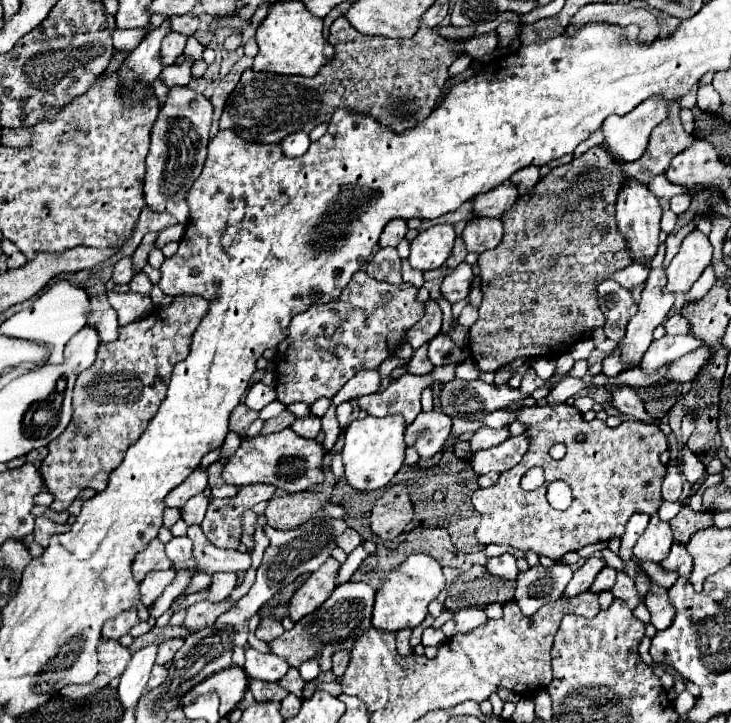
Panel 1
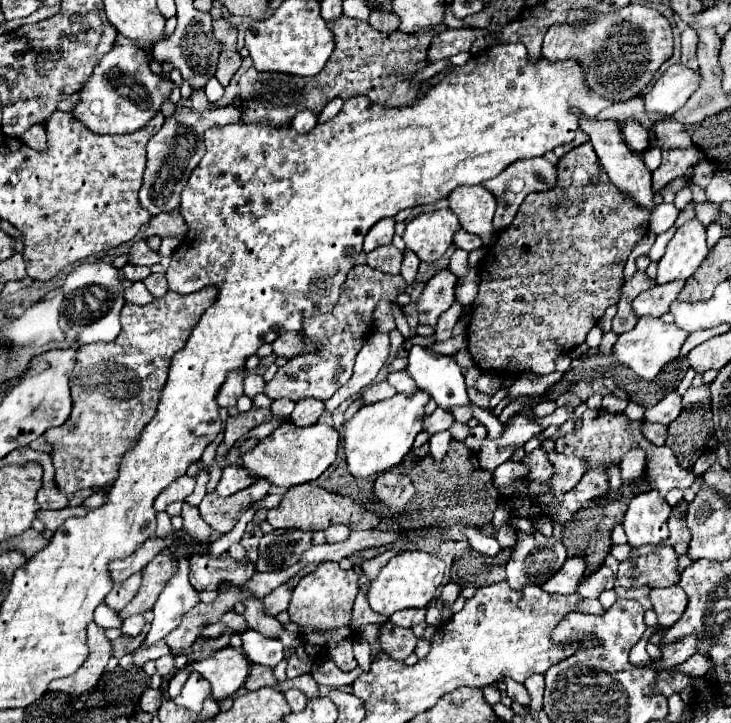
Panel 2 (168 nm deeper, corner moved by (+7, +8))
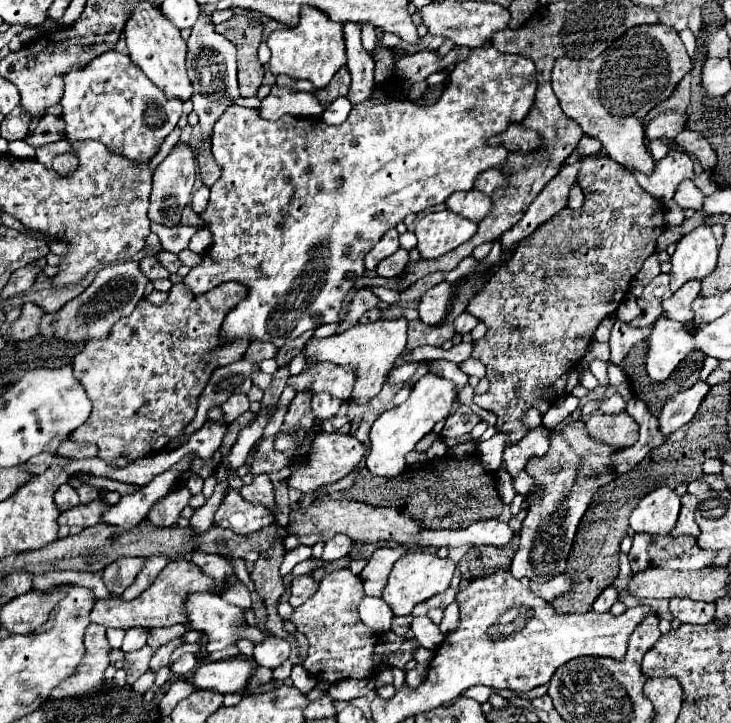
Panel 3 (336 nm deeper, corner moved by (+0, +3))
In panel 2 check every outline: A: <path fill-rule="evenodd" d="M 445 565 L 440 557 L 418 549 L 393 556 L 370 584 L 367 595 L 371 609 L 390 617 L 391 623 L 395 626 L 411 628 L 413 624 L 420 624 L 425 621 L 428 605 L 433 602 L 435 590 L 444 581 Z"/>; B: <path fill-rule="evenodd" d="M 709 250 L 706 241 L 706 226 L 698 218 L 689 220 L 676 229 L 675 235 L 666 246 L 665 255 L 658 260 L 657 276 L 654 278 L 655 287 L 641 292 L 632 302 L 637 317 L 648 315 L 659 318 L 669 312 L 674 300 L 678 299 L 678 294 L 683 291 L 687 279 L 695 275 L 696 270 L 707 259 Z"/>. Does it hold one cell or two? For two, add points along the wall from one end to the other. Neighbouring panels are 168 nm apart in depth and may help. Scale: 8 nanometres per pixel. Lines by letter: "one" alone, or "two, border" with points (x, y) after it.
A: two, border (427, 606), (398, 609), (390, 617)
B: two, border (686, 280), (674, 279), (656, 284)

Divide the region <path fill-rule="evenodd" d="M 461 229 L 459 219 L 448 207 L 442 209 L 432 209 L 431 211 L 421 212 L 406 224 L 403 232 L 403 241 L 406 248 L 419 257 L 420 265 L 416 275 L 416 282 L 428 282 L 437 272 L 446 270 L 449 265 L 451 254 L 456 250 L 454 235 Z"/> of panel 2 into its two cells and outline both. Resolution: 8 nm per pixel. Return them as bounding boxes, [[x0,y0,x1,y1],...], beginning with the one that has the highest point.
[[403,207,461,263],[416,244,456,282]]

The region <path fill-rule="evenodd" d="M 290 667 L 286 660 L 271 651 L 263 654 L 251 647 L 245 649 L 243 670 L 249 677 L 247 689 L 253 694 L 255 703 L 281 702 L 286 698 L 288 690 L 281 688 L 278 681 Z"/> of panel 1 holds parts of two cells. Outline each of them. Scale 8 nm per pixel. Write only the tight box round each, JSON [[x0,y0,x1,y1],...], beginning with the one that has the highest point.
[[243,647,290,683],[247,679,289,703]]

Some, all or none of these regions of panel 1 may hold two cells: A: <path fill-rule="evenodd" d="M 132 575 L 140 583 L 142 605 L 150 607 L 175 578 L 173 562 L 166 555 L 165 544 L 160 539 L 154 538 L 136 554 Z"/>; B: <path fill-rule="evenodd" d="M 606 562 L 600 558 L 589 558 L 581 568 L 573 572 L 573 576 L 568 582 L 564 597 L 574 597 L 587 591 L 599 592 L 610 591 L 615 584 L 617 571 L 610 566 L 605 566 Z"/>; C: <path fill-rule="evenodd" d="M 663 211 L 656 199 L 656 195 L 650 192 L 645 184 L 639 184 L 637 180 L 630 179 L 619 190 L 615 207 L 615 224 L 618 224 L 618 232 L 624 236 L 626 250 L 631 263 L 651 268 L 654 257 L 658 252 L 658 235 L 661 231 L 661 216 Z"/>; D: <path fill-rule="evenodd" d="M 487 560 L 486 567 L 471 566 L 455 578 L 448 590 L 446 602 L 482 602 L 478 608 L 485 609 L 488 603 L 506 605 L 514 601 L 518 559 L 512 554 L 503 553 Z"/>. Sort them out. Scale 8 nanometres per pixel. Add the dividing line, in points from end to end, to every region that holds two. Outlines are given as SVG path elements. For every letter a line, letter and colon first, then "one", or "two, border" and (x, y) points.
A: two, border (172, 568), (150, 571), (140, 582)
B: two, border (605, 566), (593, 579), (589, 587), (590, 590)
C: one
D: two, border (486, 566), (486, 569), (491, 574), (514, 581)

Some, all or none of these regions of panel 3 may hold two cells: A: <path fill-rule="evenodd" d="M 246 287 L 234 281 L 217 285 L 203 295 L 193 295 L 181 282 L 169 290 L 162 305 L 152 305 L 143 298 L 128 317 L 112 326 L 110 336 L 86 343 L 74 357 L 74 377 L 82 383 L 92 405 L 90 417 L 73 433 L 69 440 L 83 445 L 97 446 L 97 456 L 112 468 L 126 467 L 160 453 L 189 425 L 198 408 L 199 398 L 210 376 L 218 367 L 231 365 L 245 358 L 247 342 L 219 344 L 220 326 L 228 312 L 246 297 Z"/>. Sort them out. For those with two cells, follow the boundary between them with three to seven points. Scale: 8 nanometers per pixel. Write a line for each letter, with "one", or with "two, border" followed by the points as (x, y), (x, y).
A: one

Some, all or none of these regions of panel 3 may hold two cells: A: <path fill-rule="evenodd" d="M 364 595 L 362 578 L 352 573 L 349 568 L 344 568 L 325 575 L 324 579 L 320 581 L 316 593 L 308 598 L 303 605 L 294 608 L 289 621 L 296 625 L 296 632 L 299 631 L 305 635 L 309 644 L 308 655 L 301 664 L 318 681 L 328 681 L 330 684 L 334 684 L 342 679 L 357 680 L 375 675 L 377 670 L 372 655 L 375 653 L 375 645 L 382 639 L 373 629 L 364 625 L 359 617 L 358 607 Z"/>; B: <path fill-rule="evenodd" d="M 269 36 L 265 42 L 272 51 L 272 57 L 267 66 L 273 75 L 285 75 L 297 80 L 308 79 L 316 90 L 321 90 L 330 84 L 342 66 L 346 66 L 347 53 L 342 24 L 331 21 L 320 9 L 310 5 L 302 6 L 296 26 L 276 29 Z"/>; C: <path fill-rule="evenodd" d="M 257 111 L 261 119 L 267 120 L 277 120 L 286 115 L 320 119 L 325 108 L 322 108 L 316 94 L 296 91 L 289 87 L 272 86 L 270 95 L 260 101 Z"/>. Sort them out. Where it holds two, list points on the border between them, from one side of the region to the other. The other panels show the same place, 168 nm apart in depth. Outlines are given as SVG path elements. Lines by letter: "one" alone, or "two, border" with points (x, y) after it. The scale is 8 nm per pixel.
A: one
B: one
C: one

